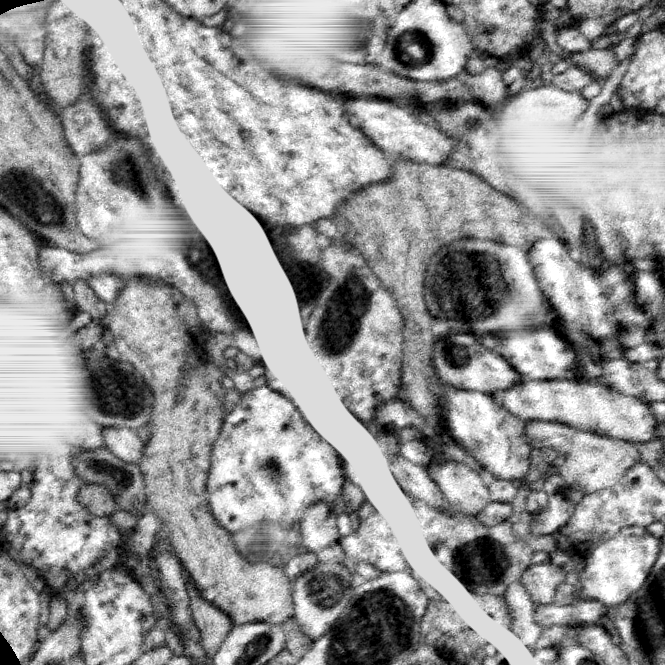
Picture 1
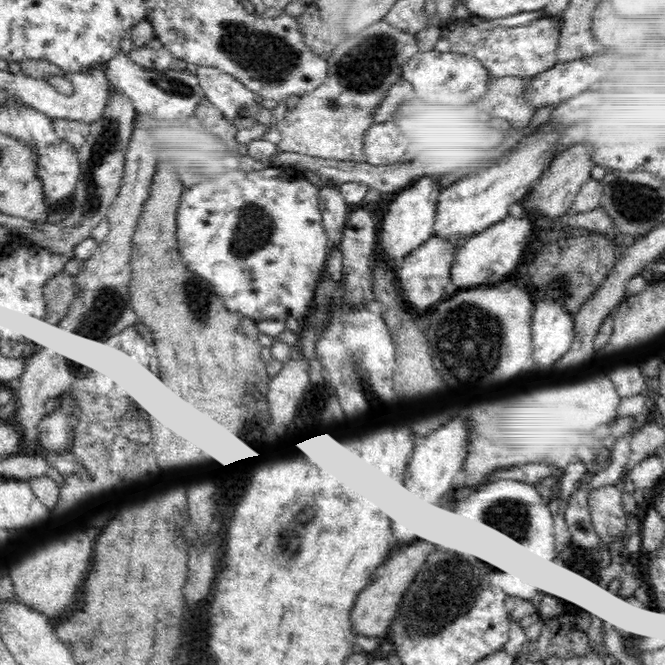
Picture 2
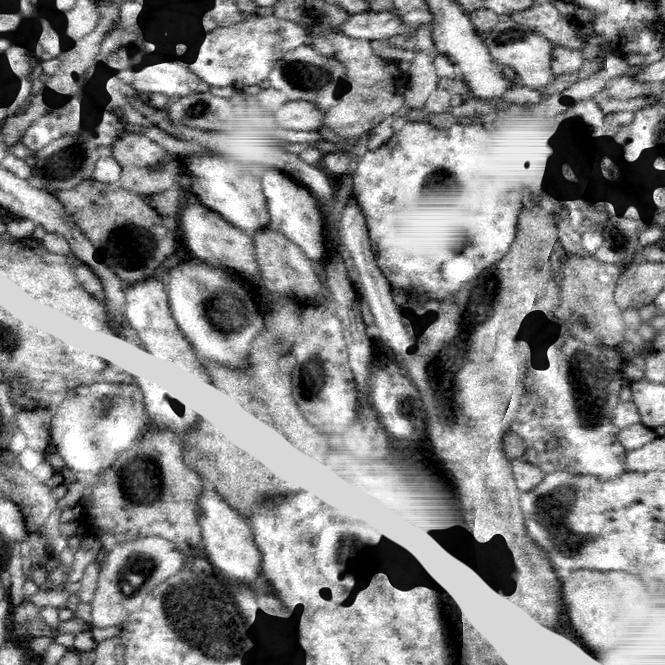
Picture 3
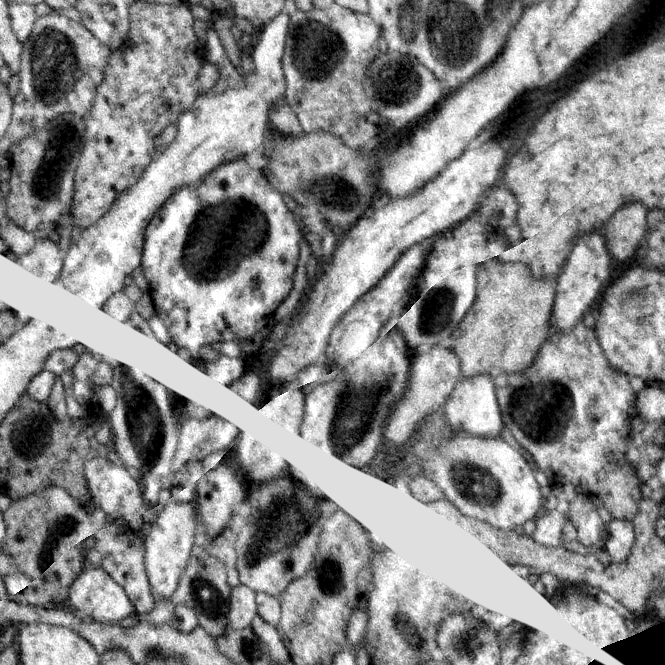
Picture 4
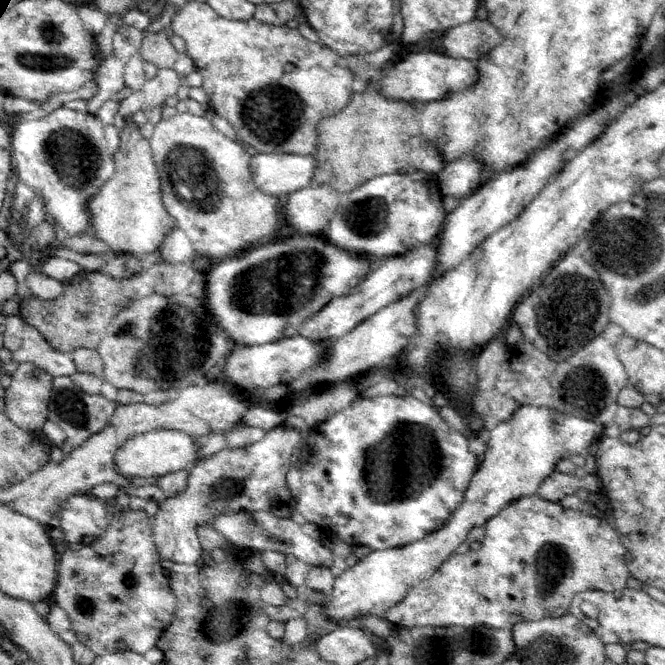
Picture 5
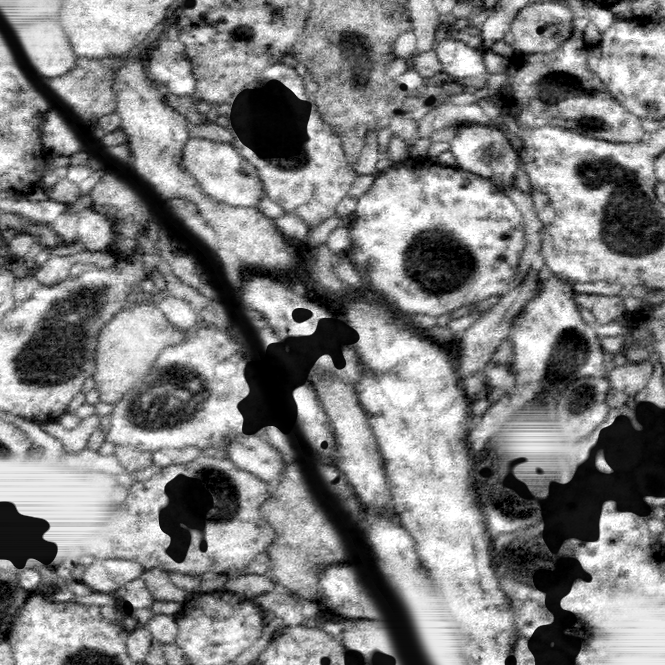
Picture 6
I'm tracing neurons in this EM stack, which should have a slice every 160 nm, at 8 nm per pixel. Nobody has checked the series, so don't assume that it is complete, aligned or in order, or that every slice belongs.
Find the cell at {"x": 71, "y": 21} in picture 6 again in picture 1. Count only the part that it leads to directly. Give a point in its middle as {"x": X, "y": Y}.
{"x": 614, "y": 569}

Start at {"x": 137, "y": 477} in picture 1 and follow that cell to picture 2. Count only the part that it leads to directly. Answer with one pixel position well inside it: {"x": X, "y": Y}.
{"x": 101, "y": 308}

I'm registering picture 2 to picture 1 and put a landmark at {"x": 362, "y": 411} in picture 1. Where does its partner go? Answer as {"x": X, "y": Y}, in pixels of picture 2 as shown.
{"x": 326, "y": 247}

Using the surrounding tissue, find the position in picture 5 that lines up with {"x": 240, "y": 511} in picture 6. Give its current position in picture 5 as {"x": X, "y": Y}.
{"x": 316, "y": 112}

